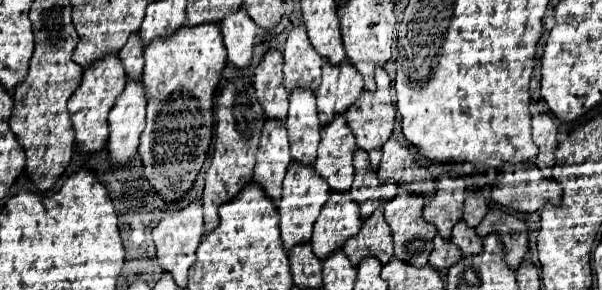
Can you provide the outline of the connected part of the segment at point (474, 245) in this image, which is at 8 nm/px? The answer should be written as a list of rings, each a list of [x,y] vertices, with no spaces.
[[[458,220],[458,224],[452,230],[452,242],[458,244],[462,254],[476,254],[482,250],[482,238],[476,234],[474,228],[468,228],[464,220]]]

